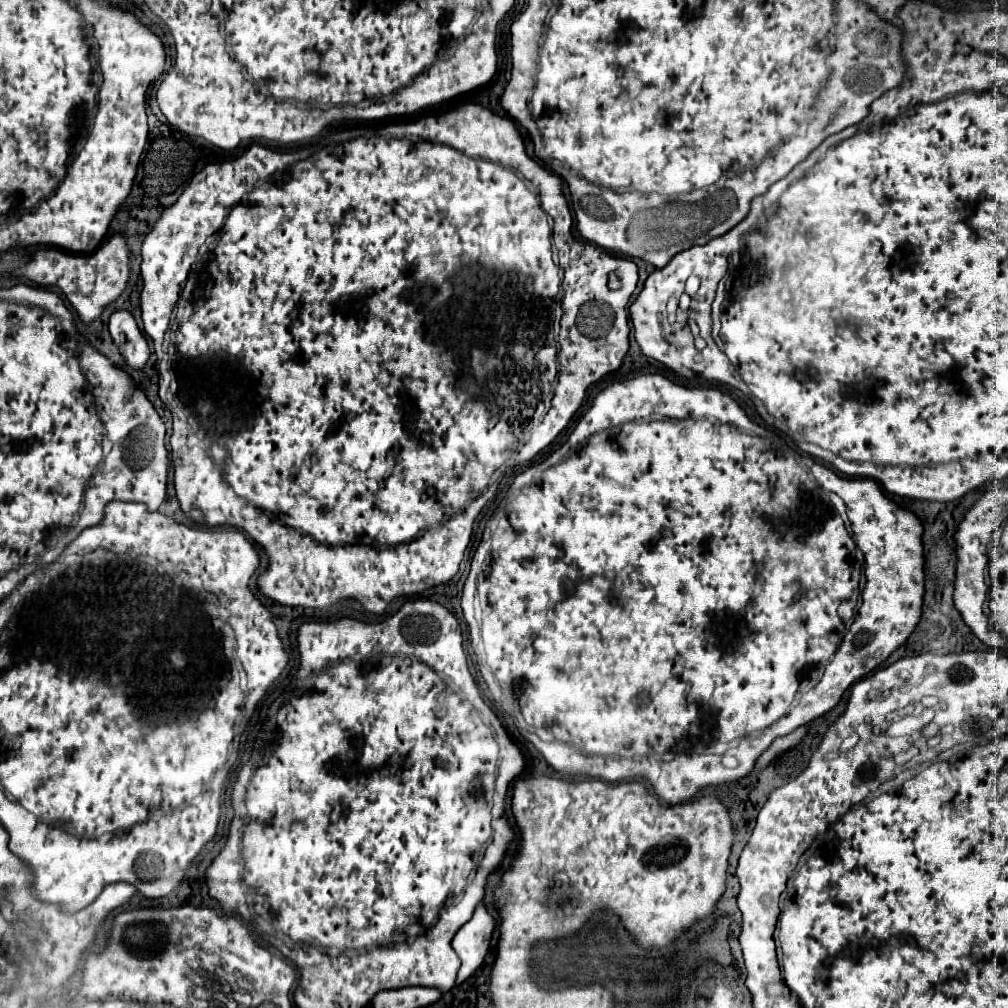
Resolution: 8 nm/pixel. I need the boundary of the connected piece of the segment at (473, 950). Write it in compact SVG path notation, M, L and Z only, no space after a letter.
M478 905L474 911L474 917L456 931L452 939L452 947L462 961L456 977L456 985L464 983L482 965L490 947L494 925L496 921L488 913L488 909L484 905Z

